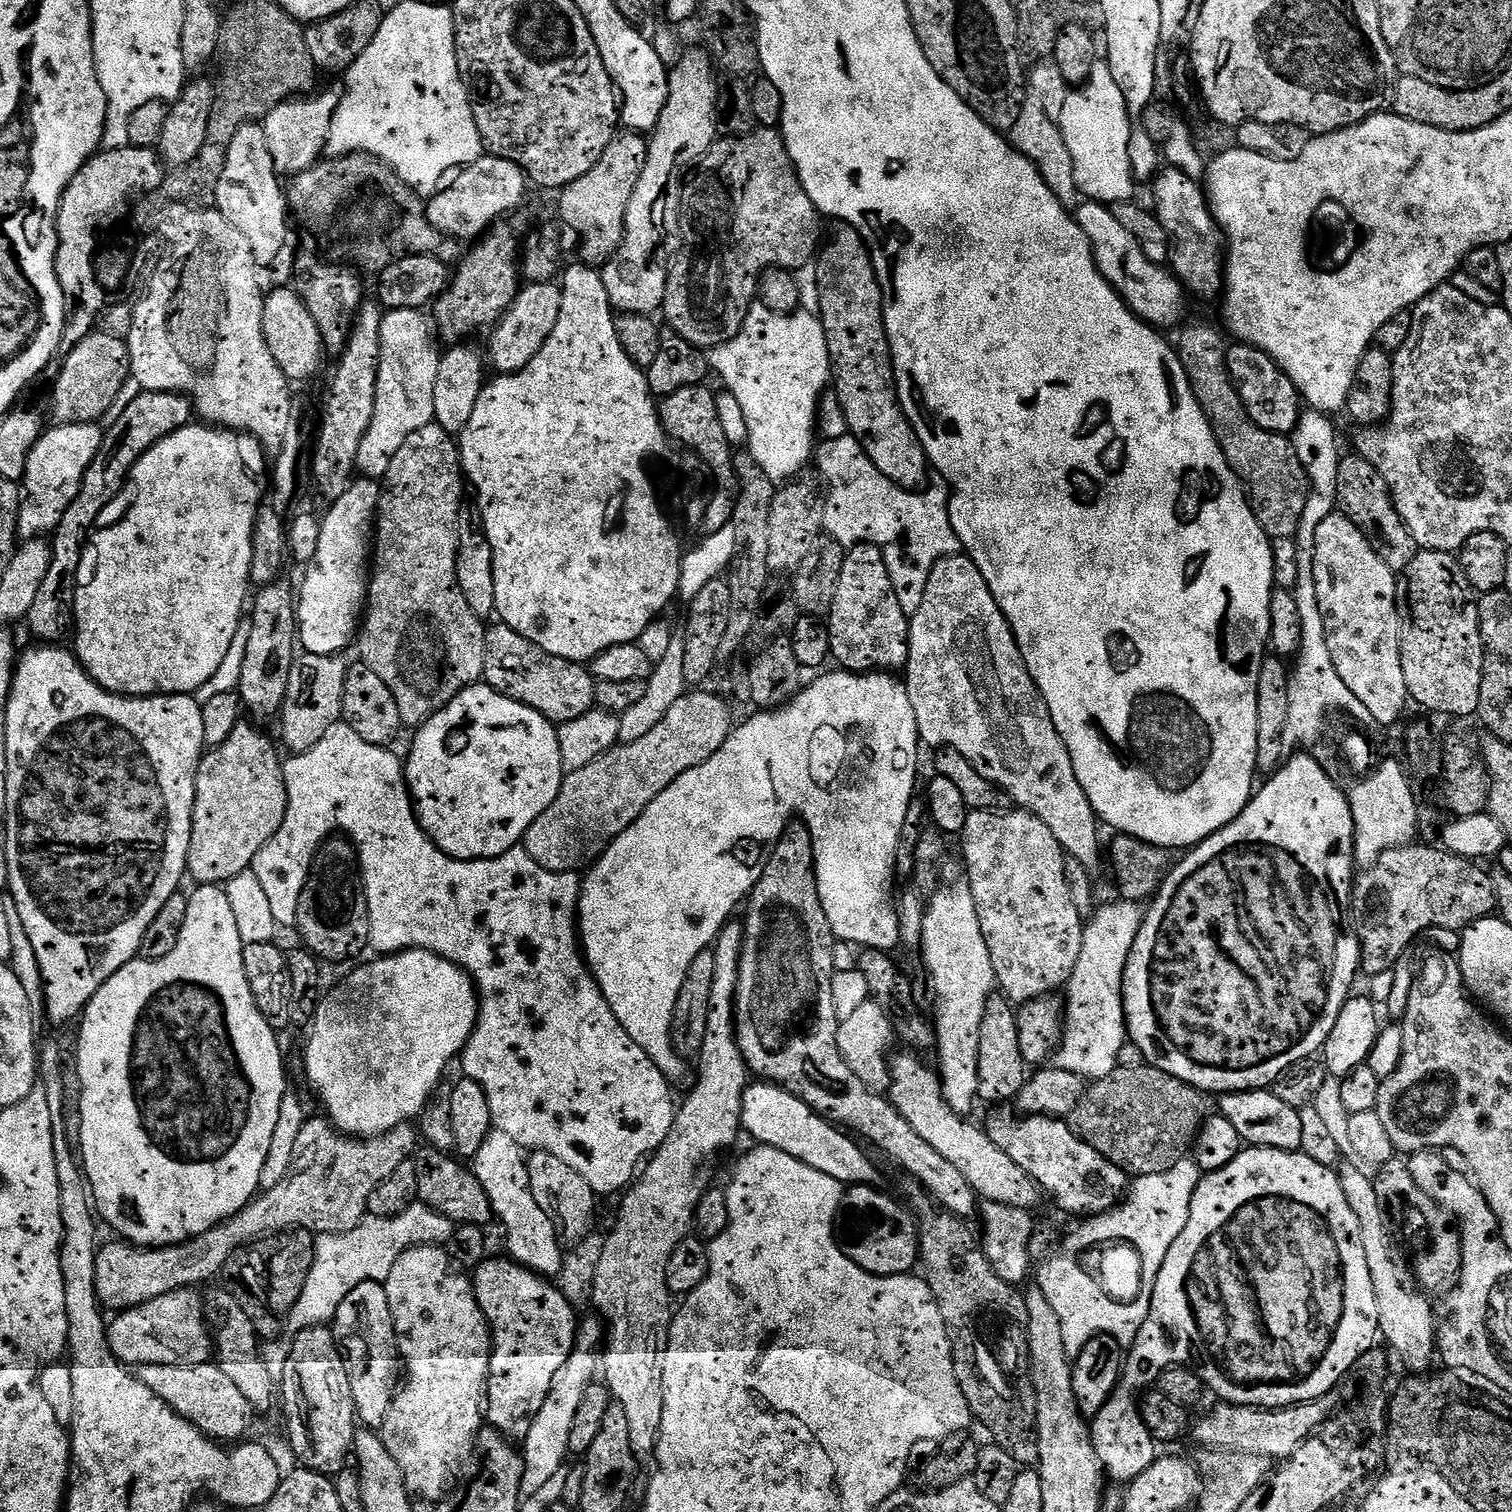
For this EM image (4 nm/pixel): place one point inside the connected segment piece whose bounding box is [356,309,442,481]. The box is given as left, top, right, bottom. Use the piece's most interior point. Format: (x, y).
(408, 359)

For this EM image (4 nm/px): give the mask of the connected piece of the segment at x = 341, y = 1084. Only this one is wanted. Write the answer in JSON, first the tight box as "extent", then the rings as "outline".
{"extent":[304,948,480,1138],"outline":[[[411,948],[405,952],[394,952],[372,958],[369,964],[356,968],[333,992],[325,991],[319,1004],[316,1005],[316,1014],[311,1021],[312,1033],[308,1036],[308,1045],[304,1048],[304,1072],[308,1075],[308,1084],[320,1095],[324,1103],[327,1119],[345,1136],[367,1138],[369,1136],[380,1136],[398,1127],[399,1124],[407,1124],[419,1117],[421,1110],[432,1096],[432,1091],[445,1079],[444,1071],[452,1059],[459,1057],[468,1039],[476,1029],[476,1019],[480,1013],[480,997],[471,976],[464,969],[452,964],[446,958],[442,958],[433,952],[427,952],[421,948]]]}

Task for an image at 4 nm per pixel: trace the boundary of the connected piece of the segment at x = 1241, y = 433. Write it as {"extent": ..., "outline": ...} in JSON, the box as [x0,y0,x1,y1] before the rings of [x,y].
{"extent":[1178,324,1310,541],"outline":[[[1192,324],[1189,328],[1181,327],[1178,351],[1180,361],[1186,370],[1186,378],[1198,398],[1198,406],[1206,414],[1214,430],[1226,462],[1234,470],[1248,493],[1254,514],[1267,534],[1269,540],[1291,541],[1298,530],[1303,510],[1310,505],[1308,485],[1310,479],[1298,460],[1298,453],[1293,441],[1288,436],[1279,436],[1277,432],[1262,430],[1250,418],[1238,390],[1232,384],[1228,369],[1229,341],[1224,341],[1225,333],[1212,324]]]}

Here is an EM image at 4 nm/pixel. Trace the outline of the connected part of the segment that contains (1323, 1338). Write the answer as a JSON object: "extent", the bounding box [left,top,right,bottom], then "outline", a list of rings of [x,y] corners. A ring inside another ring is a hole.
{"extent":[1090,1147,1379,1486],"outline":[[[1245,1147],[1229,1162],[1229,1164],[1222,1166],[1217,1172],[1209,1172],[1201,1175],[1200,1185],[1194,1190],[1194,1198],[1190,1202],[1190,1218],[1186,1218],[1186,1230],[1182,1230],[1182,1234],[1178,1234],[1178,1239],[1174,1241],[1174,1246],[1170,1246],[1170,1254],[1166,1254],[1166,1262],[1162,1262],[1162,1270],[1154,1282],[1152,1301],[1150,1302],[1150,1314],[1146,1318],[1146,1322],[1143,1326],[1140,1327],[1140,1332],[1136,1335],[1136,1340],[1127,1349],[1126,1371],[1121,1375],[1120,1382],[1112,1392],[1111,1398],[1106,1402],[1106,1406],[1102,1406],[1102,1410],[1098,1410],[1098,1414],[1091,1417],[1090,1427],[1092,1441],[1094,1442],[1094,1450],[1096,1451],[1096,1457],[1100,1463],[1103,1475],[1107,1477],[1109,1481],[1117,1480],[1121,1486],[1124,1486],[1134,1478],[1138,1478],[1138,1474],[1142,1474],[1142,1470],[1146,1470],[1152,1464],[1154,1459],[1154,1453],[1152,1453],[1152,1447],[1154,1447],[1153,1441],[1148,1438],[1143,1438],[1144,1440],[1128,1440],[1128,1403],[1131,1402],[1132,1395],[1135,1394],[1136,1388],[1144,1388],[1143,1390],[1151,1389],[1153,1385],[1157,1383],[1158,1377],[1168,1368],[1191,1368],[1192,1371],[1196,1373],[1196,1377],[1204,1384],[1205,1389],[1207,1389],[1211,1395],[1213,1392],[1214,1395],[1220,1396],[1216,1398],[1219,1398],[1225,1404],[1237,1404],[1238,1406],[1250,1406],[1251,1408],[1270,1408],[1273,1410],[1277,1408],[1291,1408],[1293,1405],[1305,1404],[1308,1401],[1314,1401],[1320,1397],[1327,1397],[1330,1393],[1328,1391],[1330,1391],[1352,1367],[1355,1366],[1356,1368],[1357,1365],[1361,1363],[1364,1355],[1374,1348],[1374,1345],[1377,1343],[1375,1340],[1378,1340],[1379,1331],[1377,1299],[1374,1296],[1373,1283],[1370,1280],[1365,1247],[1362,1246],[1361,1227],[1358,1224],[1357,1215],[1350,1210],[1350,1205],[1346,1200],[1345,1194],[1343,1194],[1339,1175],[1334,1174],[1333,1169],[1322,1166],[1318,1162],[1314,1162],[1314,1158],[1305,1156],[1304,1153],[1299,1150],[1295,1152],[1283,1152],[1277,1148]],[[1308,1212],[1312,1212],[1312,1216],[1316,1216],[1316,1220],[1308,1220]]]}

